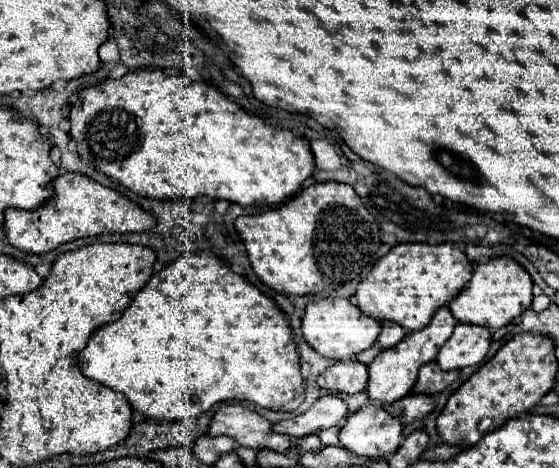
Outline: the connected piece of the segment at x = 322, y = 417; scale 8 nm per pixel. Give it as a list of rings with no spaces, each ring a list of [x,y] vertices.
[[[326,394],[318,398],[304,414],[274,424],[274,430],[290,438],[302,438],[308,434],[318,434],[324,428],[338,426],[346,418],[346,414],[346,402],[340,400],[336,394]]]

